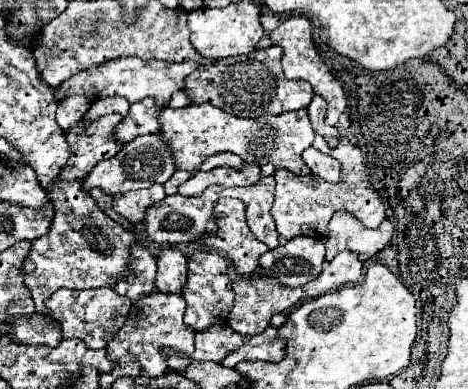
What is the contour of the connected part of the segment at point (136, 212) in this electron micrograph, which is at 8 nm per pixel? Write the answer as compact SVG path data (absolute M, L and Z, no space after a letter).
M153 184L151 188L145 190L135 190L135 192L125 192L125 194L117 194L113 198L113 208L125 216L131 224L139 224L141 216L145 214L145 208L149 204L155 204L159 200L165 198L163 186L161 184Z

